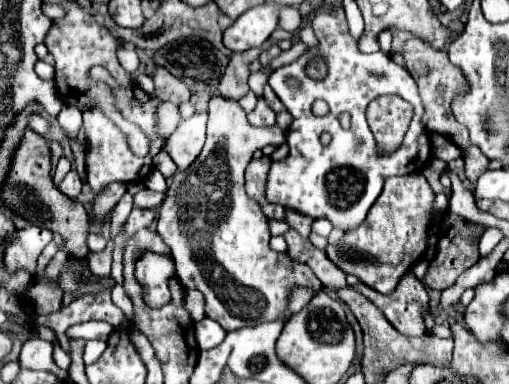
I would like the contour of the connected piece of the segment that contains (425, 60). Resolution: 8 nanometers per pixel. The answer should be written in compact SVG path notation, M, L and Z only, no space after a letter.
M413 38L407 40L405 48L403 48L403 58L407 64L407 70L411 72L411 76L415 78L417 86L419 86L419 94L425 106L425 116L423 122L427 126L429 132L437 132L445 138L449 138L455 146L459 146L463 151L463 160L465 175L467 180L475 186L477 178L489 170L489 158L485 158L477 146L473 146L473 142L469 140L469 132L465 130L465 126L461 126L451 112L451 102L457 96L457 90L461 90L461 86L465 86L465 76L461 74L461 70L457 70L457 66L453 66L447 58L447 54L443 50L433 50L433 46L429 46L427 42Z

